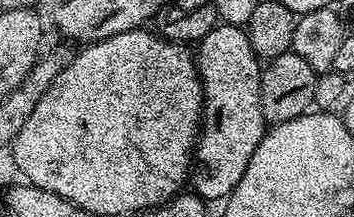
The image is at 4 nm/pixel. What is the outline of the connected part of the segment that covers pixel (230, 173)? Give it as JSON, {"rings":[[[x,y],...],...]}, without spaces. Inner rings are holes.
{"rings":[[[218,24],[214,30],[207,32],[195,46],[195,61],[197,63],[197,77],[201,80],[201,97],[203,99],[203,113],[201,116],[201,133],[197,140],[195,151],[196,161],[201,161],[205,169],[205,178],[194,177],[192,189],[196,195],[204,200],[218,198],[224,200],[230,192],[243,180],[243,172],[247,172],[247,164],[251,164],[251,156],[255,156],[255,148],[263,140],[267,123],[261,107],[261,72],[262,59],[252,50],[248,33],[239,26]]]}

